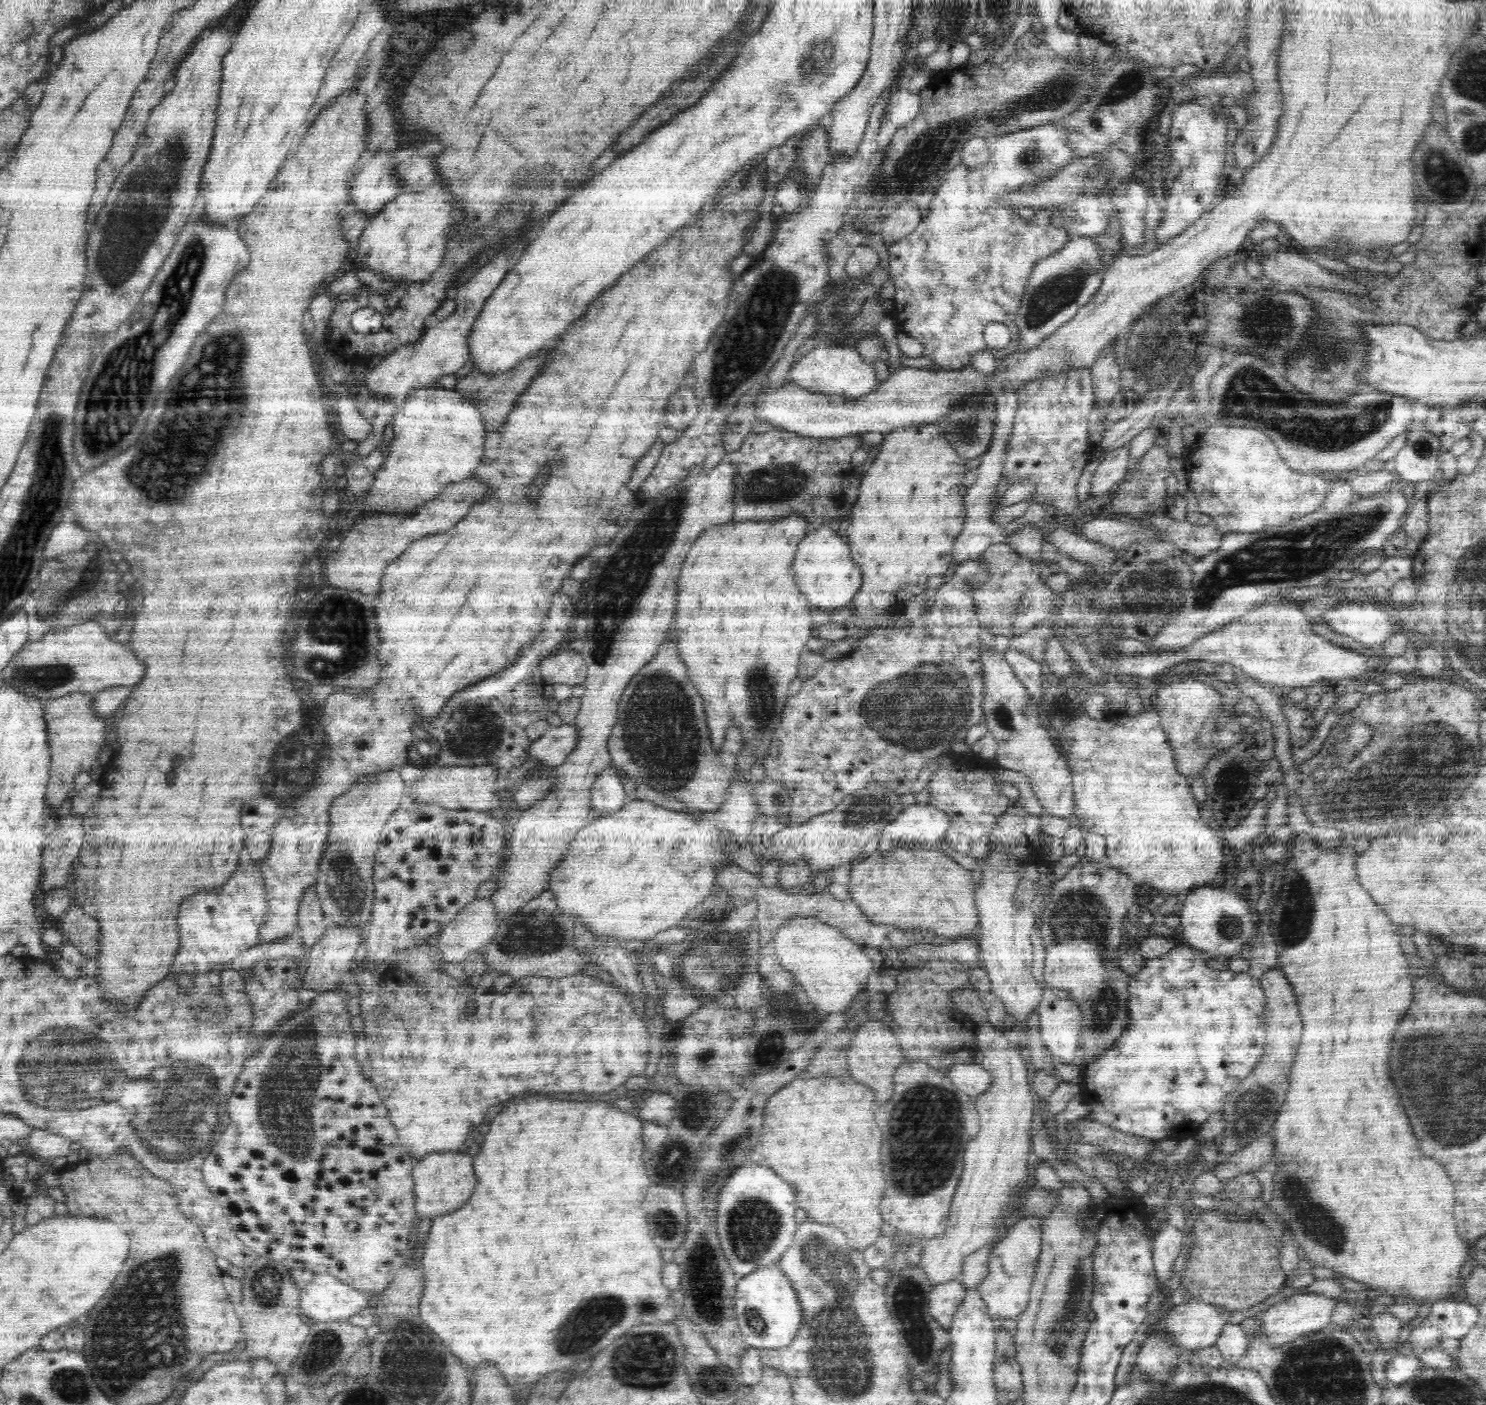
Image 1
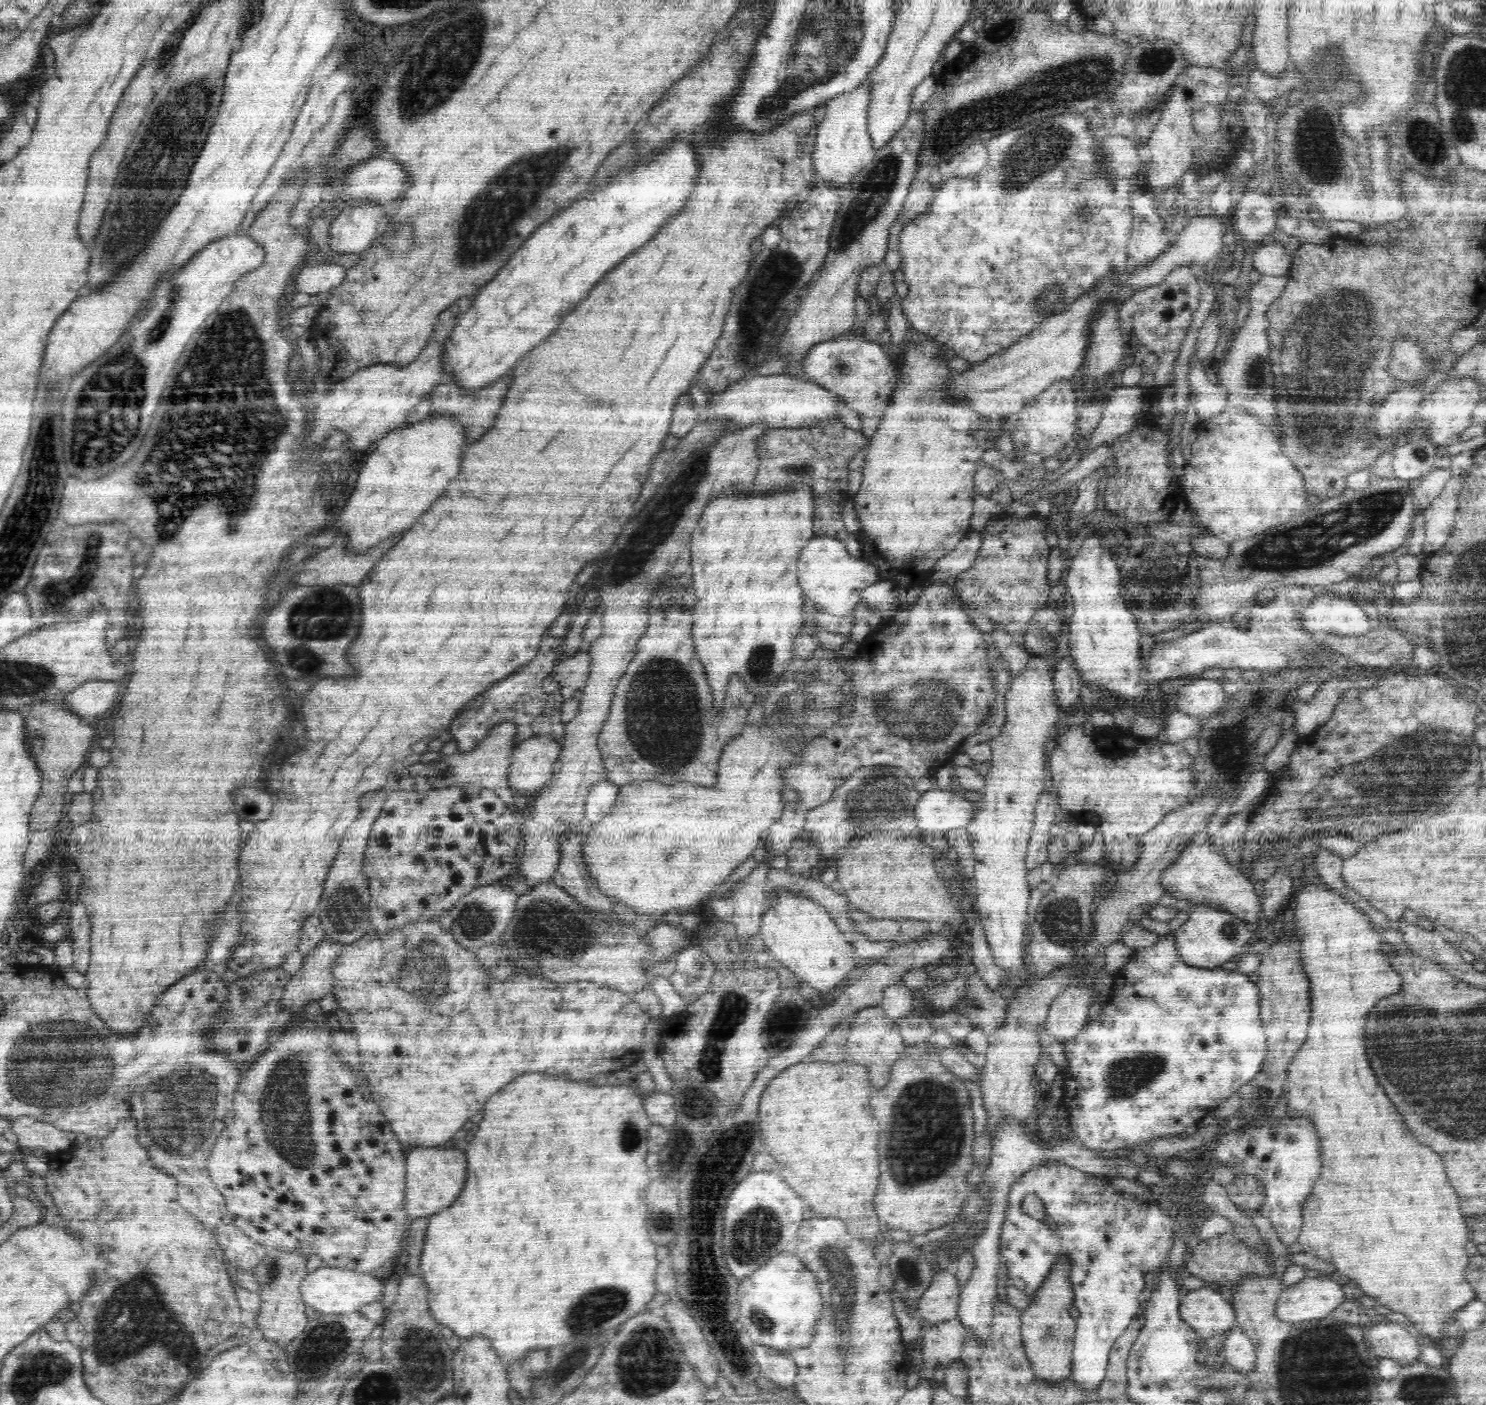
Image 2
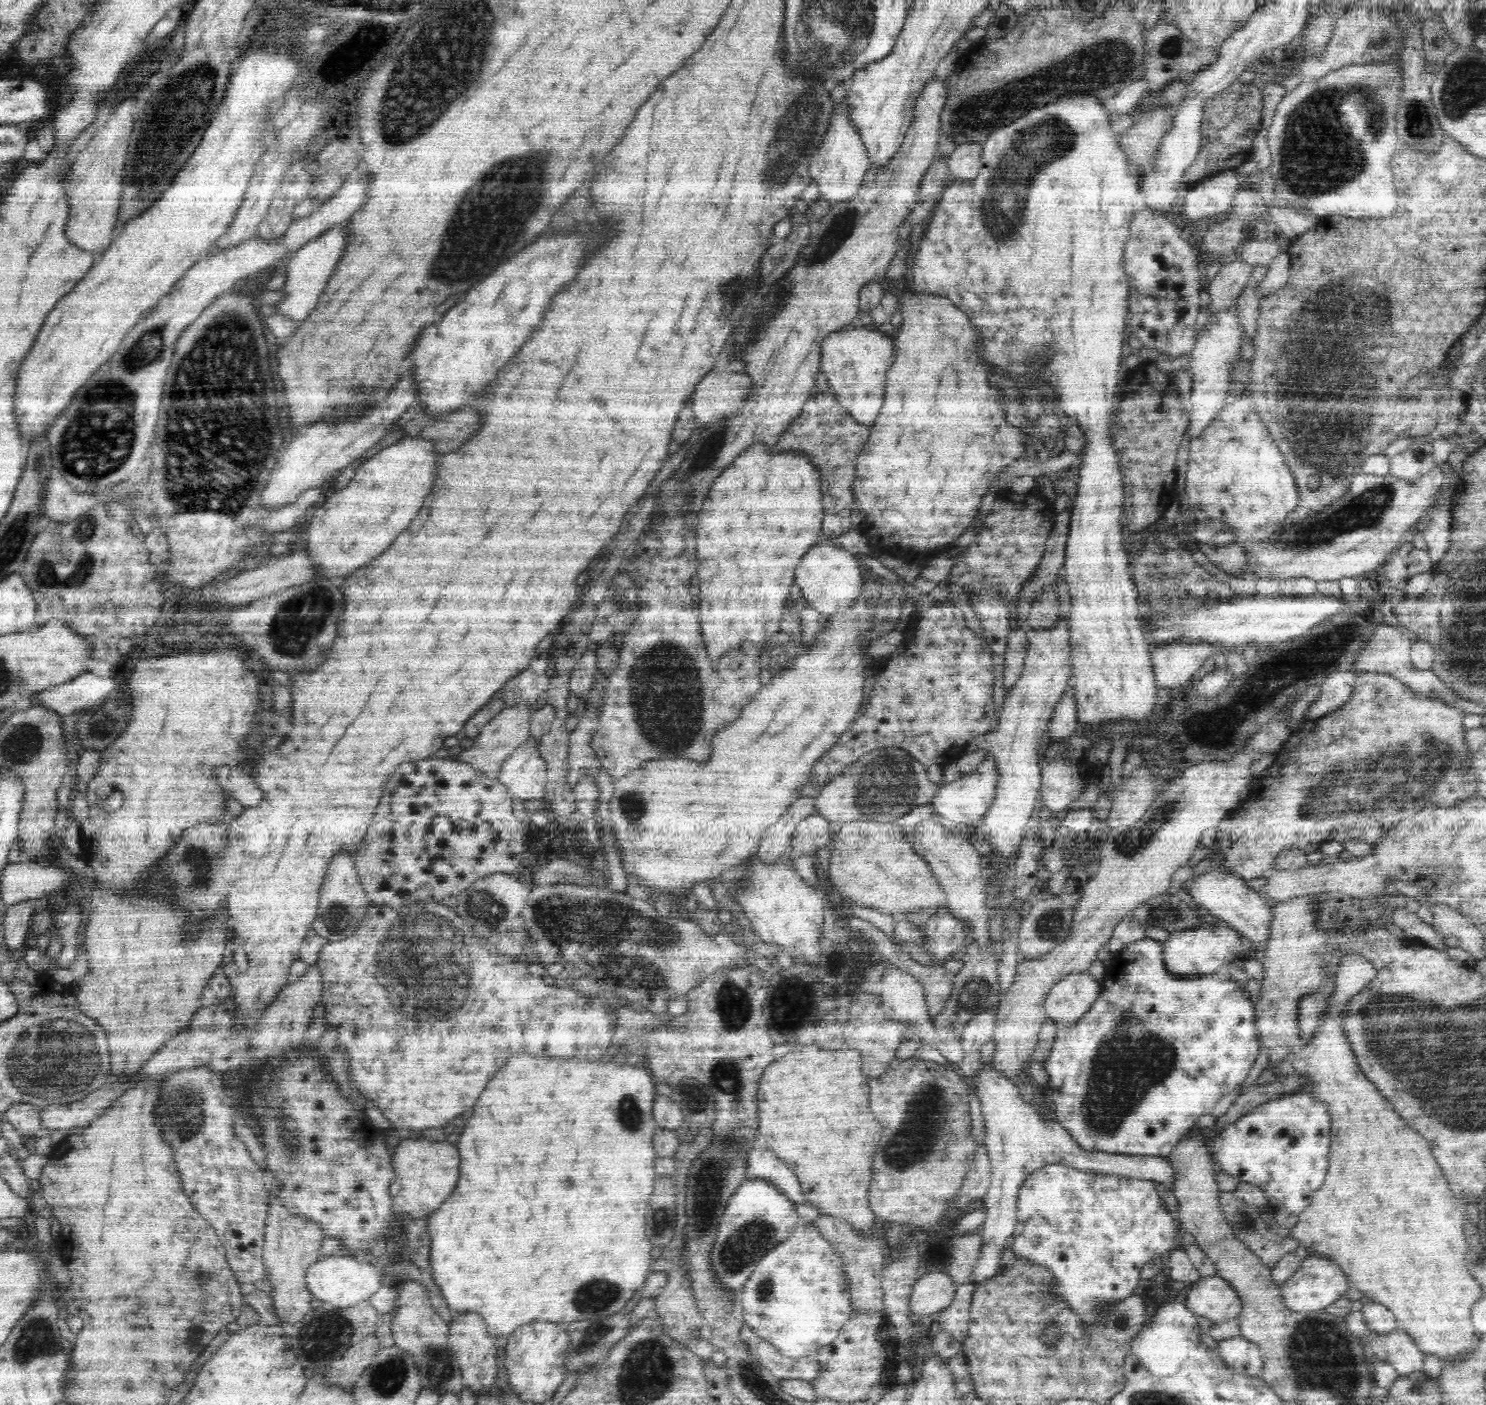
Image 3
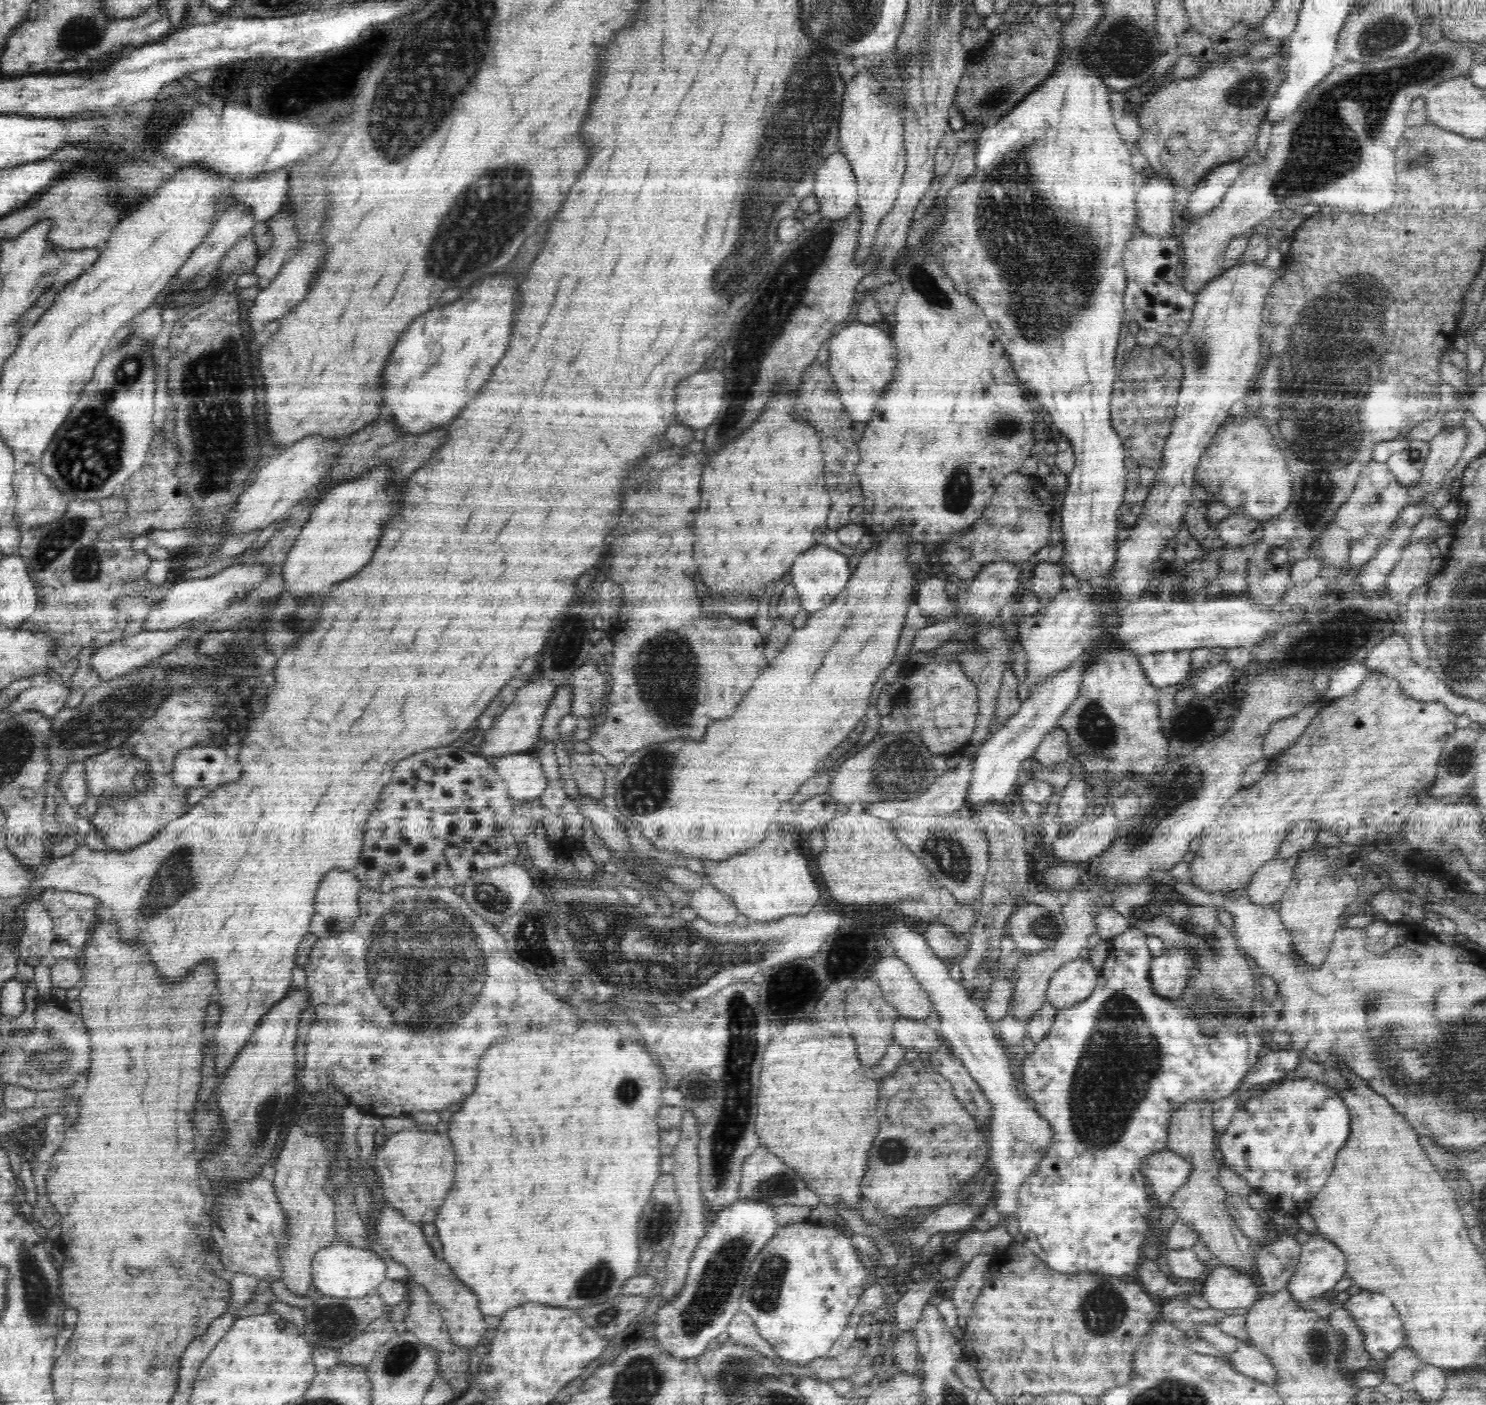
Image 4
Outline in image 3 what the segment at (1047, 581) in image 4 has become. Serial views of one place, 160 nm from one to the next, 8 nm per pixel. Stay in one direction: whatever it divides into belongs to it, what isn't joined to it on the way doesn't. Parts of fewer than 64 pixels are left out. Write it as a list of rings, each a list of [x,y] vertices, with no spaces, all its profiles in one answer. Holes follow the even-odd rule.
[[[1055,587],[1040,590],[1036,600],[1032,602],[1032,608],[1024,626],[1032,630],[1054,628],[1054,622],[1060,616],[1059,612],[1058,595],[1056,595]]]

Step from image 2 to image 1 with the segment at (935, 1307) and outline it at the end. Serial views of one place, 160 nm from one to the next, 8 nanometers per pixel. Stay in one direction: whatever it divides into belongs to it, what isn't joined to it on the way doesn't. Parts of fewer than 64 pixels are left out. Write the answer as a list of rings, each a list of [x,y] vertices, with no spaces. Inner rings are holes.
[[[948,1280],[944,1284],[938,1284],[930,1291],[930,1314],[940,1326],[950,1329],[954,1314],[964,1300],[968,1289],[958,1280]]]

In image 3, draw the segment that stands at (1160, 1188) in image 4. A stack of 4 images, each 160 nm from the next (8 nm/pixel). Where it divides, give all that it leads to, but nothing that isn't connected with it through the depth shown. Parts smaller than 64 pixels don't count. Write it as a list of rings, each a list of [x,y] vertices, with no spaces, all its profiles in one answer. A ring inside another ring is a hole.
[[[991,1059],[984,1062],[984,1068],[976,1076],[976,1095],[984,1113],[984,1138],[990,1157],[991,1181],[987,1193],[983,1196],[986,1220],[981,1226],[982,1230],[978,1229],[981,1251],[969,1280],[972,1284],[980,1285],[994,1278],[1003,1268],[1000,1258],[1017,1223],[1019,1188],[1030,1175],[1043,1166],[1062,1163],[1064,1166],[1093,1174],[1115,1174],[1126,1178],[1156,1180],[1167,1186],[1173,1184],[1174,1169],[1165,1157],[1083,1150],[1058,1121],[1036,1111],[1029,1104],[1029,1099],[1020,1095],[1018,1086],[991,1066]]]

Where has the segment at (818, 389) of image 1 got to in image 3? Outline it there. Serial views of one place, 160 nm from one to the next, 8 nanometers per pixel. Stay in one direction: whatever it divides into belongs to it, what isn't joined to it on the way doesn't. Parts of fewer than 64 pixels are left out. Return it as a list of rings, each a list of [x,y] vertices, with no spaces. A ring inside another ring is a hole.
[[[856,323],[856,328],[830,333],[821,346],[821,368],[828,379],[829,389],[846,413],[862,425],[874,425],[880,415],[885,398],[886,372],[895,360],[895,344],[891,335],[884,334],[876,328]]]

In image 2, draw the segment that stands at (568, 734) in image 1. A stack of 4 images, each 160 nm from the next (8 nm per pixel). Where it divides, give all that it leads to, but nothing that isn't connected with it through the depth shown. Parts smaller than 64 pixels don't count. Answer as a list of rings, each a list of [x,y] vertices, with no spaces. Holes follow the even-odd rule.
[[[549,734],[537,737],[532,736],[524,740],[524,742],[520,742],[513,749],[508,784],[514,794],[528,795],[533,798],[543,786],[546,786],[546,783],[552,778],[554,762],[560,756],[561,744],[562,740],[556,742],[556,739]]]

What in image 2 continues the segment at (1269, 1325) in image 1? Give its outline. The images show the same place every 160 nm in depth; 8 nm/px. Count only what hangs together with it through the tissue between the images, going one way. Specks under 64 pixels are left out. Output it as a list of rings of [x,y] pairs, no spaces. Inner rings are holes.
[[[1321,1275],[1320,1278],[1306,1277],[1296,1282],[1294,1286],[1281,1288],[1279,1299],[1276,1303],[1275,1315],[1282,1322],[1306,1322],[1326,1318],[1344,1302],[1344,1291],[1341,1285],[1330,1279],[1329,1276]]]

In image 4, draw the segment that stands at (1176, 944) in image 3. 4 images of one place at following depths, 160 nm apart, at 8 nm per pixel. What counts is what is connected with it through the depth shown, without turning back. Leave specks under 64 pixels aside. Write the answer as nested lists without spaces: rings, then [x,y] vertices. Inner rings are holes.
[[[1186,947],[1164,949],[1162,955],[1150,962],[1150,985],[1167,1000],[1179,1001],[1188,988],[1190,978],[1196,974],[1194,951]]]

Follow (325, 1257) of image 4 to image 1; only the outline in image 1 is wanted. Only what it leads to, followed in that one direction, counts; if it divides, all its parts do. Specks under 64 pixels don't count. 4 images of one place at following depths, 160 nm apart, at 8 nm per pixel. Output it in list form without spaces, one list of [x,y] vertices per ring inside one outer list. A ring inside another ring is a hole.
[[[326,1273],[315,1274],[300,1291],[299,1309],[316,1322],[350,1318],[368,1307],[370,1297]]]

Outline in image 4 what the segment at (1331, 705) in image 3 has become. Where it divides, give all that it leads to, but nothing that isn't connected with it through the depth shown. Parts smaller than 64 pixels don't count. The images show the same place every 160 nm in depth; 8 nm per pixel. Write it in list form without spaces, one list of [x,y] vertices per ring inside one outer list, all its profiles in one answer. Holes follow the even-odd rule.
[[[1362,662],[1348,664],[1331,675],[1328,689],[1324,695],[1324,703],[1354,694],[1362,681],[1372,672]]]

